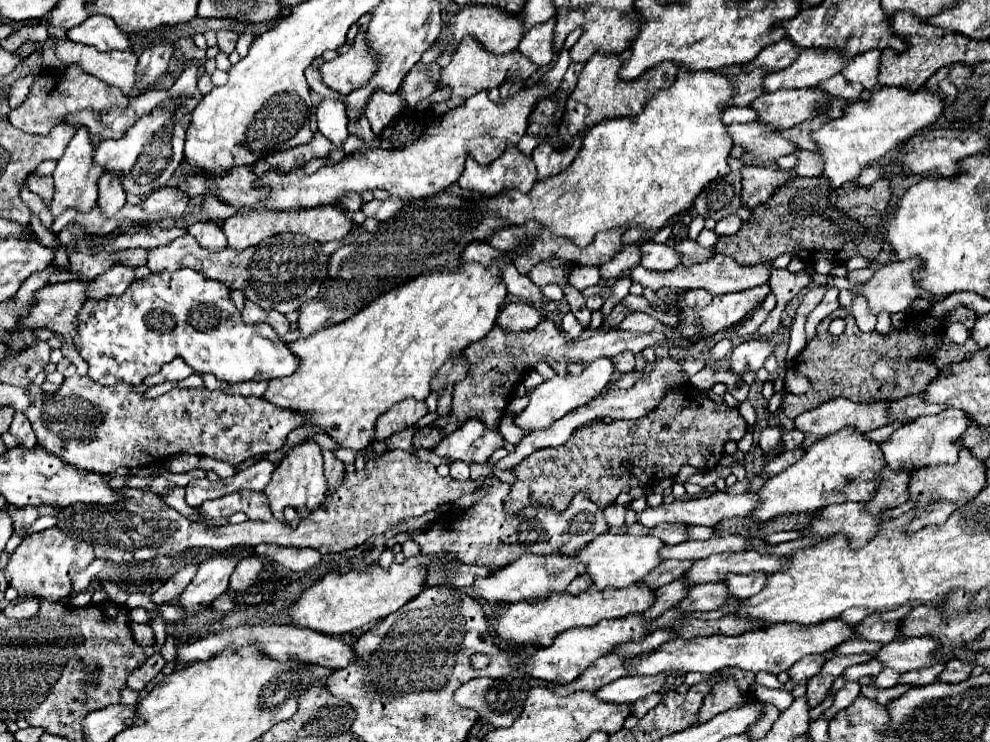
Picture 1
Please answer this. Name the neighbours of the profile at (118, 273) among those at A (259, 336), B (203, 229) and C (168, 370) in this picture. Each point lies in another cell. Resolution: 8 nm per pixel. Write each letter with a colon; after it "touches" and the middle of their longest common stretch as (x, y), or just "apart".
A: touches (112, 295)
B: apart
C: apart

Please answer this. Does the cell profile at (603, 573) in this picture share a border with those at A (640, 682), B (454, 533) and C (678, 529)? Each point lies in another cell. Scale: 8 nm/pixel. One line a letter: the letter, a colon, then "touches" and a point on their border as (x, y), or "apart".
A: apart
B: touches (592, 540)
C: touches (658, 537)

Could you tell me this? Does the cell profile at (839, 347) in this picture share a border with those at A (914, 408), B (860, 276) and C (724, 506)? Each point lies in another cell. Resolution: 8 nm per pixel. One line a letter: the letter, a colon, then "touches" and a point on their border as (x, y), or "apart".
A: touches (907, 395)
B: apart
C: apart

